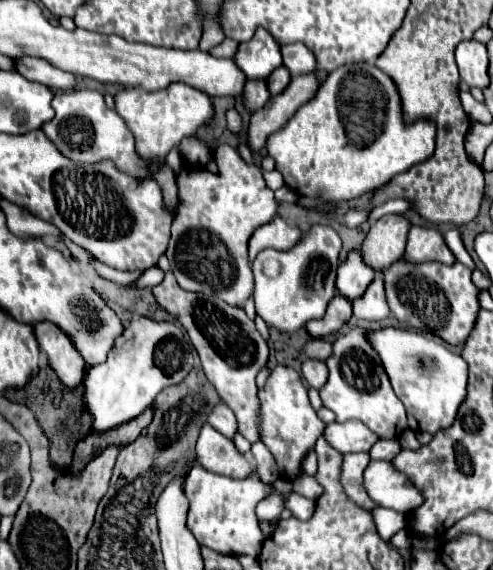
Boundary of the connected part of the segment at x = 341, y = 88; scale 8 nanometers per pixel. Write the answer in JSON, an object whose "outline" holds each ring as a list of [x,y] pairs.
{"outline":[[[361,62],[333,70],[315,96],[295,112],[287,126],[269,136],[265,148],[275,160],[275,168],[283,174],[285,184],[299,196],[349,201],[387,184],[395,174],[427,160],[435,150],[435,124],[423,120],[405,126],[395,84],[373,64]]]}

